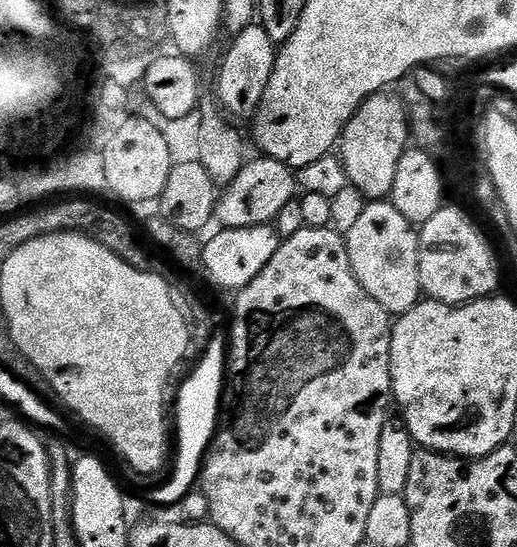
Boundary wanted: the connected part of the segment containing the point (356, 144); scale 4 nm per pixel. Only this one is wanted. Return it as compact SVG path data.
M392 92L371 94L340 134L338 157L344 166L347 185L365 194L365 199L387 199L394 188L398 160L402 160L409 146L409 112L404 100Z

